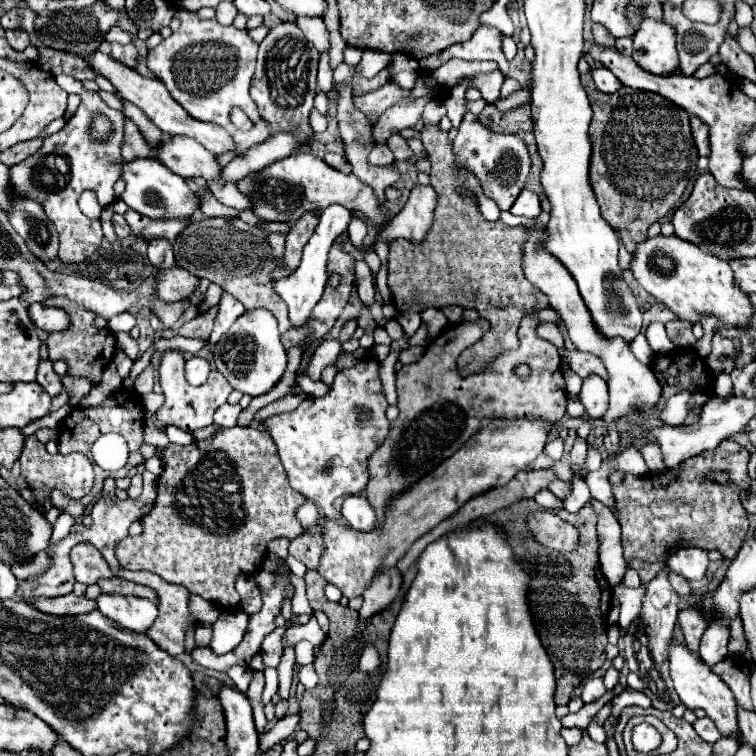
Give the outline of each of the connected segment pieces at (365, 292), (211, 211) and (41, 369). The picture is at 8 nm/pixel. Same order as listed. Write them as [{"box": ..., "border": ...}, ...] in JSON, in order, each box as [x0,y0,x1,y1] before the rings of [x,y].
[{"box":[354,260,374,308],"border":[[[364,260],[354,262],[354,276],[356,276],[356,290],[360,294],[360,300],[364,302],[366,308],[370,308],[374,304],[374,284],[372,284],[370,268]]]},{"box":[187,181,238,218],"border":[[[193,181],[187,182],[187,184],[193,192],[201,196],[202,203],[200,209],[206,217],[238,218],[238,210],[227,207],[218,202],[218,200],[214,200],[214,196],[212,196],[209,191],[200,188]]]},{"box":[36,360,62,396],"border":[[[42,360],[38,366],[38,380],[36,380],[46,392],[50,392],[50,396],[58,396],[62,392],[62,384],[60,384],[60,376],[52,370],[52,362],[50,360]]]}]

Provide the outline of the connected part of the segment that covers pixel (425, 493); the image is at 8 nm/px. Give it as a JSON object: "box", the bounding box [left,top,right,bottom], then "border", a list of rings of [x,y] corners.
{"box":[318,420,552,598],"border":[[[482,420],[480,430],[458,452],[454,452],[454,456],[450,456],[434,472],[430,472],[430,480],[428,476],[424,476],[420,482],[414,484],[414,488],[410,488],[410,492],[406,492],[406,496],[398,496],[398,500],[390,504],[390,516],[386,516],[384,528],[376,528],[374,532],[364,534],[326,520],[326,552],[322,554],[318,572],[330,584],[338,586],[346,598],[362,596],[366,584],[370,584],[370,580],[374,578],[374,568],[396,566],[396,562],[420,536],[456,514],[470,498],[508,484],[516,476],[516,472],[524,470],[526,464],[536,460],[546,444],[550,430],[552,424],[542,420]]]}

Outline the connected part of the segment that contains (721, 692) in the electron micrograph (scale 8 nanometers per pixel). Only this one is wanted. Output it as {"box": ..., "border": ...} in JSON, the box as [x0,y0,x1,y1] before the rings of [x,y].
{"box":[670,642,742,746],"border":[[[672,642],[670,644],[670,678],[674,682],[674,688],[680,696],[680,700],[688,706],[688,708],[702,708],[708,718],[716,724],[720,736],[736,736],[738,744],[742,746],[742,734],[738,730],[738,720],[736,720],[736,700],[730,692],[730,688],[726,688],[726,684],[722,684],[722,680],[718,680],[718,676],[714,676],[714,672],[708,666],[702,666],[702,660],[698,660],[698,654],[694,654],[692,650],[688,650],[684,644]]]}

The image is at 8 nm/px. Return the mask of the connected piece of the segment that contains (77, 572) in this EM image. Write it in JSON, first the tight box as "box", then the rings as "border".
{"box":[72,544,112,586],"border":[[[78,544],[72,548],[72,564],[74,564],[74,576],[78,582],[90,586],[96,584],[100,578],[112,578],[110,566],[102,558],[102,554],[92,544]]]}

